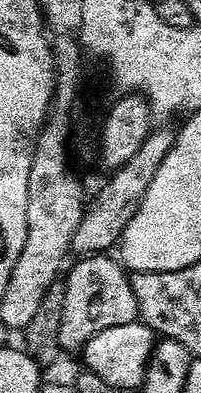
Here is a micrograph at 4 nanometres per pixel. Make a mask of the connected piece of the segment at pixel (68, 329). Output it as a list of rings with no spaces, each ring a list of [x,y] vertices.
[[[105,253],[82,256],[77,259],[78,263],[70,270],[70,275],[64,279],[65,292],[63,296],[63,315],[60,318],[59,344],[63,351],[81,351],[88,339],[96,332],[104,332],[104,328],[116,328],[120,324],[128,324],[138,318],[138,305],[136,296],[130,287],[127,271],[113,257]]]

